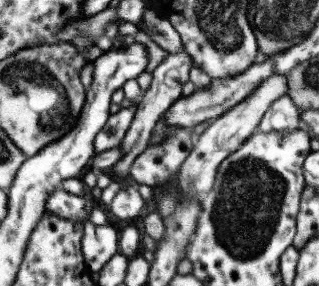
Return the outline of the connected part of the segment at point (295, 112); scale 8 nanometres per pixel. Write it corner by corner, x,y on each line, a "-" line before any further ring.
286,95
278,100
261,120
258,133
292,133
302,128
301,109

